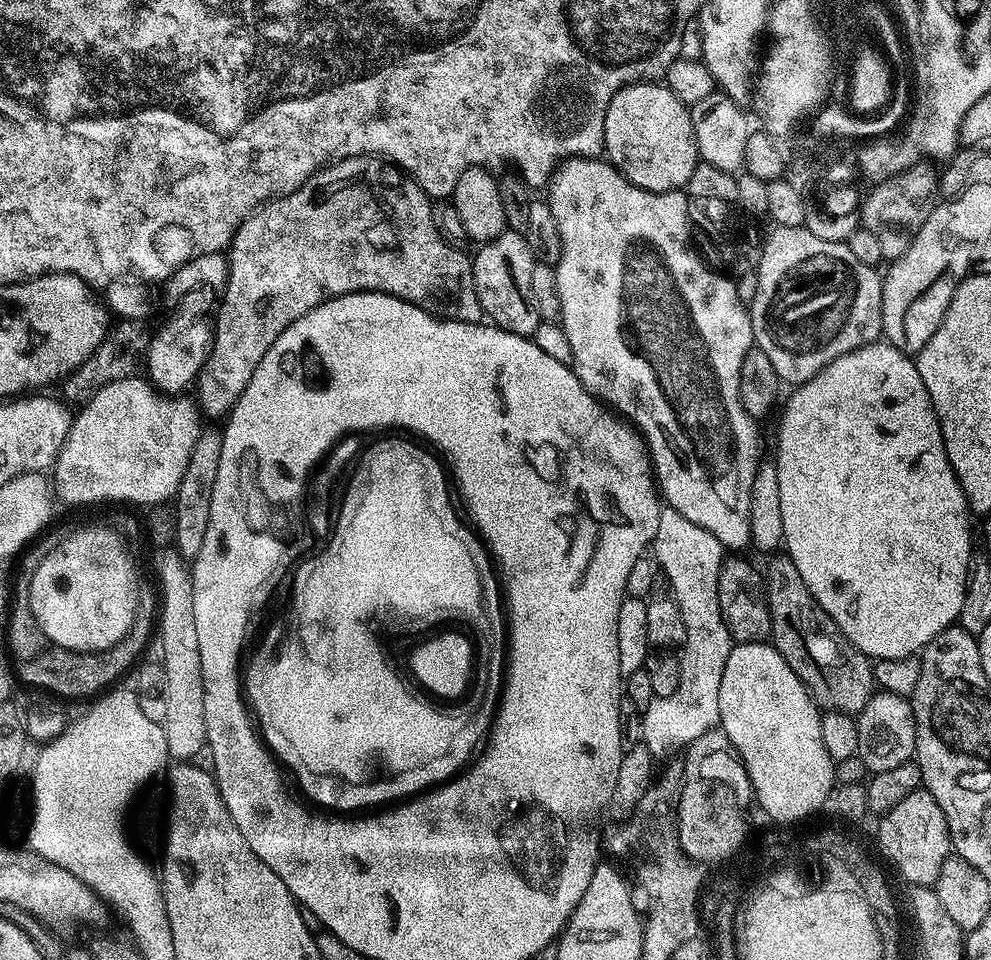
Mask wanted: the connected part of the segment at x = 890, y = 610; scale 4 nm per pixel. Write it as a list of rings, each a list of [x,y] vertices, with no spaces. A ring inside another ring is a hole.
[[[887,342],[867,344],[858,350],[850,350],[850,354],[842,354],[842,358],[834,358],[834,362],[830,362],[821,372],[814,374],[814,378],[810,378],[804,384],[799,385],[793,392],[796,393],[788,401],[786,401],[787,399],[783,401],[783,404],[785,403],[784,413],[780,416],[780,429],[776,432],[776,461],[774,461],[774,467],[778,474],[778,498],[782,498],[783,547],[786,549],[786,554],[792,559],[794,566],[798,566],[798,574],[802,574],[802,582],[806,582],[806,586],[810,590],[812,597],[818,602],[818,606],[822,606],[822,610],[826,610],[826,614],[830,614],[830,618],[842,630],[844,637],[859,652],[863,652],[865,656],[875,658],[876,660],[906,658],[907,656],[917,655],[935,636],[942,634],[959,621],[963,610],[964,596],[967,593],[969,569],[973,563],[974,556],[972,556],[972,524],[968,521],[968,516],[970,517],[968,497],[964,495],[962,486],[956,477],[956,471],[952,469],[948,456],[944,453],[940,423],[936,417],[934,406],[930,402],[930,394],[926,394],[926,386],[922,386],[922,374],[918,374],[916,361],[909,353],[900,352],[894,345]]]

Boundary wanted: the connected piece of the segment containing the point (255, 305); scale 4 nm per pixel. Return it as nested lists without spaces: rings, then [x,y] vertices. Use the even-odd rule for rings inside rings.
[[[351,156],[345,160],[335,161],[315,172],[298,190],[291,192],[289,196],[279,196],[276,200],[269,200],[267,204],[256,209],[244,225],[236,231],[233,238],[228,258],[228,285],[222,289],[224,301],[219,301],[218,311],[214,316],[214,335],[212,338],[212,349],[208,360],[204,364],[198,377],[200,384],[200,396],[198,403],[205,417],[220,416],[227,417],[232,407],[238,402],[242,390],[250,382],[254,370],[258,370],[258,362],[266,358],[266,350],[274,346],[278,337],[282,336],[287,328],[296,321],[307,317],[309,312],[315,312],[319,304],[330,302],[336,296],[345,296],[351,292],[385,292],[387,296],[394,296],[397,300],[405,300],[422,311],[430,313],[442,320],[457,320],[467,324],[478,324],[485,319],[482,306],[478,302],[478,294],[474,286],[474,274],[472,273],[472,262],[469,253],[464,253],[457,245],[448,243],[438,234],[438,226],[434,226],[434,214],[432,213],[433,201],[420,189],[411,178],[409,178],[395,164],[379,156]]]

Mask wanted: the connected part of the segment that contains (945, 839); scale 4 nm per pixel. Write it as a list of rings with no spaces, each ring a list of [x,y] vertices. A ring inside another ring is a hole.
[[[917,790],[906,794],[898,806],[879,817],[880,829],[876,836],[880,839],[880,848],[888,855],[888,860],[909,880],[912,886],[932,886],[942,870],[942,862],[950,854],[952,840],[948,836],[946,818],[942,806],[934,802],[934,794]]]

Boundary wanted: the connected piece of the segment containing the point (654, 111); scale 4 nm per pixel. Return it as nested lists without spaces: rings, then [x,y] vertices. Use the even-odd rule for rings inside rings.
[[[663,83],[628,84],[606,110],[604,152],[607,159],[634,186],[651,192],[683,189],[696,169],[698,153],[689,105],[684,104]]]

